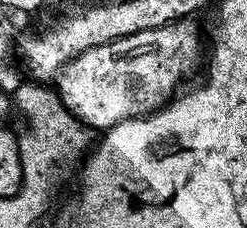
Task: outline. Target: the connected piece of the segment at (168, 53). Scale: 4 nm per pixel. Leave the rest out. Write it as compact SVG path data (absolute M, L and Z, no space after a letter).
M191 18L174 20L171 24L141 30L108 44L93 46L93 50L85 50L85 54L70 60L59 72L57 91L61 102L91 130L106 130L123 120L151 115L180 91L179 83L199 64L199 28L195 22Z

